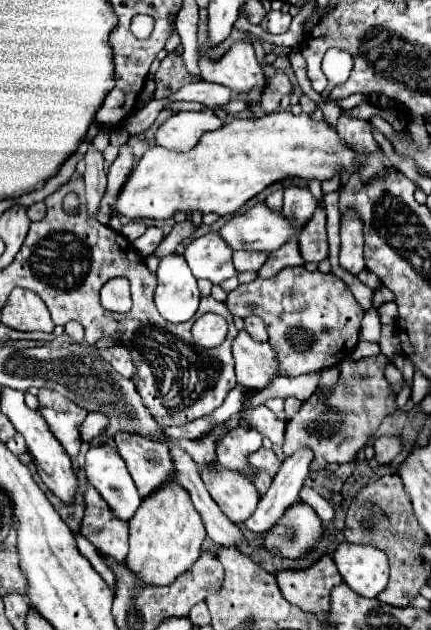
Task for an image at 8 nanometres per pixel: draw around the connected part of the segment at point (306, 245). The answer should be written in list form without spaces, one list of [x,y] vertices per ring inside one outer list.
[[[321,199],[317,203],[315,215],[311,217],[311,221],[303,227],[301,235],[299,235],[299,251],[301,257],[305,261],[323,261],[327,259],[329,253],[329,245],[327,245],[327,233],[325,233],[325,199]]]

